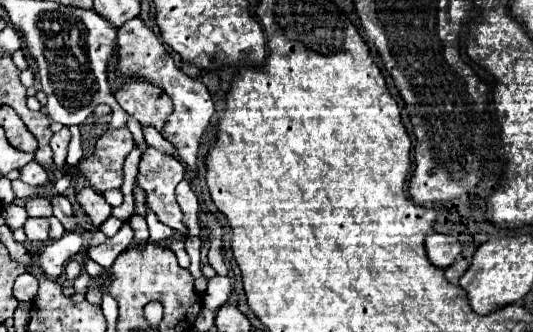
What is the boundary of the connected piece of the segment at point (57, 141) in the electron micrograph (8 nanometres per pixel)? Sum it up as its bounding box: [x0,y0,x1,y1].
[50,128,70,160]

